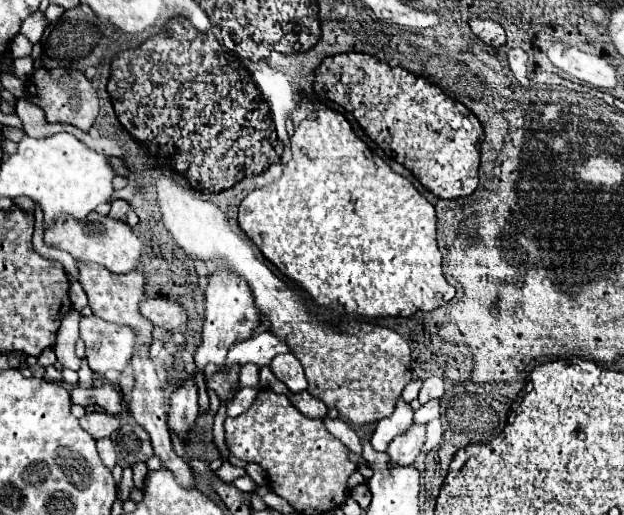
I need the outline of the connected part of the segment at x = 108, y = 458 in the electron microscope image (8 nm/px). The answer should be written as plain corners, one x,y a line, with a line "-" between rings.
105,437
105,439
97,439
97,451
99,451
101,461
103,461
109,469
117,463
117,453
115,453
113,441
111,441
109,437

